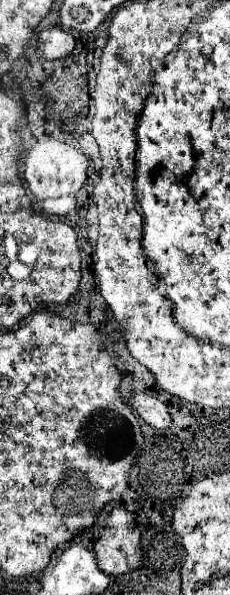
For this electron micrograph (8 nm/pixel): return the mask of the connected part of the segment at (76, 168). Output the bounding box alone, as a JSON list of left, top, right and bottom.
[24,137,88,199]

